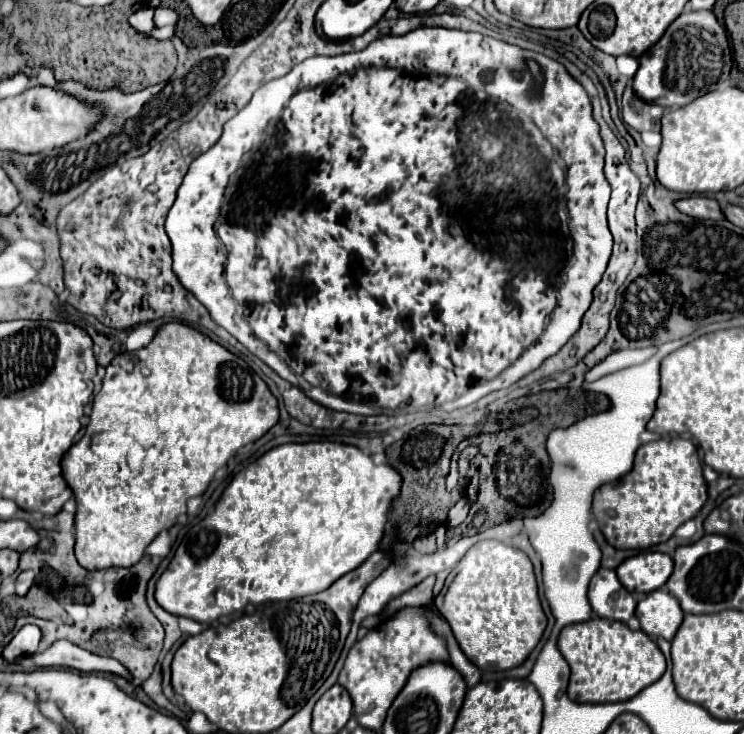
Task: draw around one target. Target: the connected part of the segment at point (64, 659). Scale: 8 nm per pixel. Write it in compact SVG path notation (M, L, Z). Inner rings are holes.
M55 641L49 649L37 653L33 657L37 667L65 667L65 669L77 669L83 673L113 673L127 681L133 681L133 675L113 657L99 657L95 653L89 653L81 647L77 647L71 641Z

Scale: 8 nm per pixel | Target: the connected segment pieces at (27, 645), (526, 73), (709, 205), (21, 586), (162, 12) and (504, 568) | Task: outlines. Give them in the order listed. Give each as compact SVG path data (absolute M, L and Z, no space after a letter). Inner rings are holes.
M25 625L19 629L19 633L3 649L3 659L7 663L13 663L13 661L19 661L23 657L37 653L39 641L41 641L41 631L35 625Z
M419 27L419 29L415 29L415 31L409 31L409 33L405 33L405 35L387 35L387 37L381 37L381 39L375 39L369 47L365 47L363 51L359 51L359 53L345 53L345 55L337 55L337 57L311 57L311 59L305 59L303 63L299 63L299 65L295 65L285 77L279 77L279 79L273 79L273 81L269 81L269 83L265 83L265 85L261 85L257 91L255 91L255 95L253 95L253 99L235 115L235 117L231 117L225 125L223 125L223 135L219 137L219 141L209 149L209 151L205 151L203 155L199 155L193 163L191 163L191 167L189 167L189 171L187 171L187 175L183 177L183 183L181 183L181 187L179 187L179 191L177 191L177 199L175 199L175 203L173 203L173 207L171 207L171 211L169 211L169 215L167 215L167 223L165 223L165 231L167 231L167 235L169 235L169 239L171 239L171 243L173 243L173 271L175 271L175 275L179 277L179 281L181 281L181 285L189 291L189 293L193 293L207 309L209 309L209 313L211 313L211 317L223 327L223 329L227 329L239 343L243 343L253 355L257 355L257 357L267 357L267 355L263 355L263 345L269 349L269 351L273 351L271 353L271 357L275 357L275 361L271 361L271 363L275 363L275 367L271 367L277 375L281 375L283 379L287 379L291 385L295 385L295 387L301 387L303 389L303 385L307 385L307 383L311 383L311 391L309 391L309 397L311 399L315 399L317 403L321 403L323 407L329 407L329 409L333 409L333 411L347 411L347 413L357 413L357 415L381 415L381 413L389 413L389 411L393 411L393 413L413 413L413 411L421 411L421 409L425 409L425 407L431 407L431 409L445 409L445 411L453 411L453 409L459 409L459 407L467 407L465 403L459 403L459 399L457 397L461 397L463 393L467 393L471 387L481 387L481 397L483 395L487 395L487 393L491 393L491 391L495 391L495 389L503 389L503 387L511 387L513 383L517 383L521 377L525 377L527 373L531 373L531 369L537 369L541 363L543 363L543 359L547 359L547 357L553 357L577 331L579 331L579 327L581 327L581 317L585 315L585 311L589 309L589 305L591 305L591 293L593 293L593 289L595 289L595 285L601 281L601 277L603 277L603 271L605 271L605 267L607 267L607 261L609 261L609 257L611 257L611 245L613 245L613 239L611 239L611 231L609 231L609 227L607 227L607 199L609 199L609 195L611 195L611 187L609 187L609 183L605 181L605 175L603 175L603 159L605 159L605 149L603 149L603 141L601 141L601 135L599 135L599 125L595 123L595 119L593 119L593 115L591 115L591 103L589 103L589 97L587 97L587 93L585 93L585 89L583 87L579 87L579 83L567 73L567 69L561 65L561 63L557 63L557 61L553 61L553 59L549 59L549 57L545 57L545 55L541 55L541 53L535 53L535 51L529 51L529 49L521 49L521 47L517 47L517 45L511 45L511 43L505 43L505 41L499 41L499 39L493 39L493 37L487 37L487 35L481 35L481 33L465 33L465 31L457 31L457 29L439 29L439 27ZM459 119L467 119L467 123L471 123L471 127L475 127L475 139L479 139L479 147L483 147L483 157L479 157L479 147L469 147L471 145L471 133L467 131L461 131L461 127L457 127L459 125ZM493 159L493 163L505 163L505 165L511 165L511 173L515 175L515 177L511 177L511 173L505 173L505 171L499 171L493 163L489 163ZM561 159L565 161L565 165L567 165L567 171L565 171L565 175L561 173L561 167L559 167L559 163L561 163ZM513 187L523 187L523 203L513 203ZM219 195L223 195L223 199L221 199L221 209L219 209L219 217L217 217L217 221L215 221L215 225L213 225L213 229L215 229L215 233L217 233L217 237L219 239L215 239L215 235L179 235L179 223L187 223L187 219L183 219L183 215L187 215L187 207L211 207L211 203L215 203L215 199L219 199Z
M695 195L695 197L685 197L685 199L679 199L673 203L681 213L689 215L689 217L695 217L695 219L723 219L721 215L721 205L715 201L715 199L709 199L709 197L701 197L701 195Z
M33 570L23 571L19 577L17 577L17 595L23 597L27 595L27 591L31 589L31 585L34 585L36 573Z
M157 7L155 9L155 15L153 15L153 23L157 27L163 27L163 25L175 25L177 23L177 13L173 9L165 9L165 7Z
M479 541L465 553L465 557L457 565L455 577L447 585L439 611L449 623L465 657L481 669L497 665L499 669L505 671L521 665L529 657L529 653L537 647L547 627L547 617L541 609L537 581L529 557L521 549L515 549L501 541Z

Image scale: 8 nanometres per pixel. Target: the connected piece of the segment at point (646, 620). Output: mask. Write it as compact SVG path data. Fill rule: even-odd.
M657 589L637 603L635 617L649 637L671 641L683 621L683 609L667 589Z

